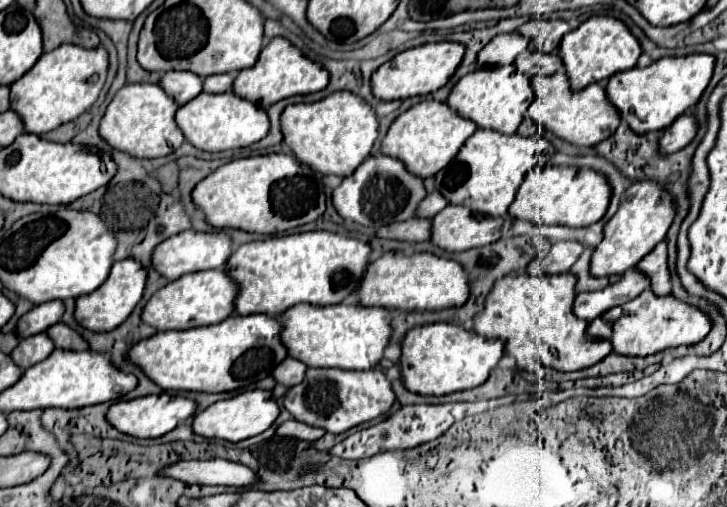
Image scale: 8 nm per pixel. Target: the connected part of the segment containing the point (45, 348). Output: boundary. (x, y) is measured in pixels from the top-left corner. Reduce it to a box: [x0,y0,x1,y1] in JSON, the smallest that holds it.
[11,332,55,368]

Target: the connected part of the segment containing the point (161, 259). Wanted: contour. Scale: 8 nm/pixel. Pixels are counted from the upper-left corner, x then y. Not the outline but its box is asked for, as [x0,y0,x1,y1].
[153,230,233,282]

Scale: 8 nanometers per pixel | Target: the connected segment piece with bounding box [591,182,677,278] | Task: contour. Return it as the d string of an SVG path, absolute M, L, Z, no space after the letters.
M635 182L623 194L617 214L605 224L603 242L595 248L591 258L591 274L601 278L623 274L625 270L635 268L643 256L647 256L661 240L665 240L675 216L677 204L659 182Z

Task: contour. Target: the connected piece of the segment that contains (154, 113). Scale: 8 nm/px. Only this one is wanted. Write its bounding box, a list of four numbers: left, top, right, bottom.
[99,84,185,158]

